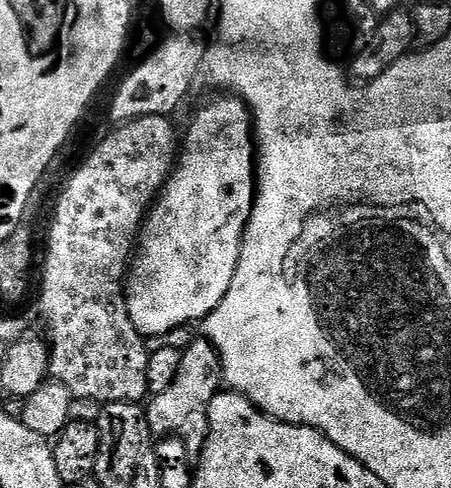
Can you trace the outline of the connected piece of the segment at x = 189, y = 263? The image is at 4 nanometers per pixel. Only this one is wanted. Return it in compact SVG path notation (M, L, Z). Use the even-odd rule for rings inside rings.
M224 93L219 96L221 99L212 99L196 116L192 119L192 124L188 127L188 132L183 132L182 146L178 151L178 158L173 166L172 173L168 177L168 182L164 184L163 191L160 192L155 203L152 204L143 227L140 229L138 246L134 251L134 258L130 264L130 270L126 276L126 294L128 296L128 312L130 321L134 321L134 329L145 337L154 334L170 333L171 330L179 327L199 324L226 297L230 289L230 281L234 281L234 273L238 269L240 260L240 250L244 240L244 231L248 228L250 213L256 203L256 184L258 182L258 156L256 154L256 141L254 138L254 124L252 113L247 103L243 99L231 94Z

